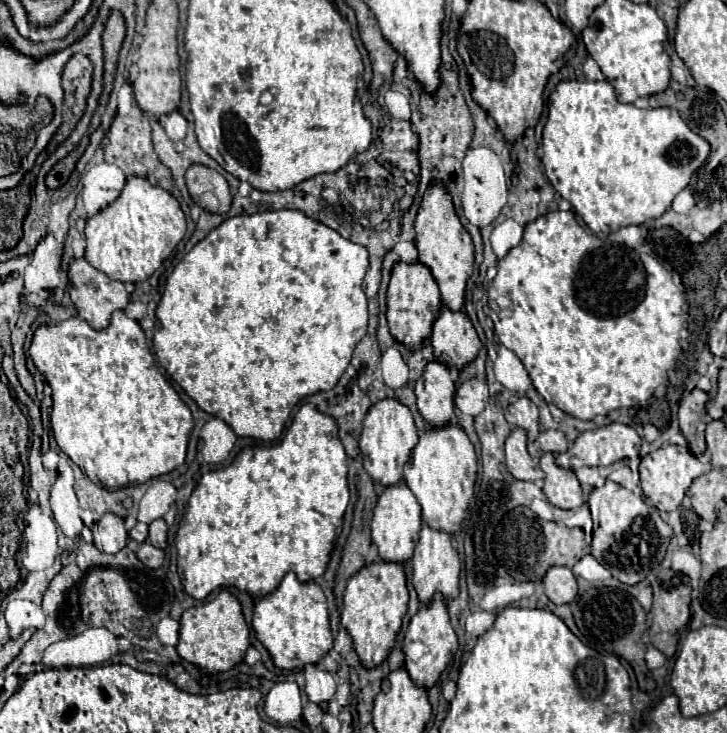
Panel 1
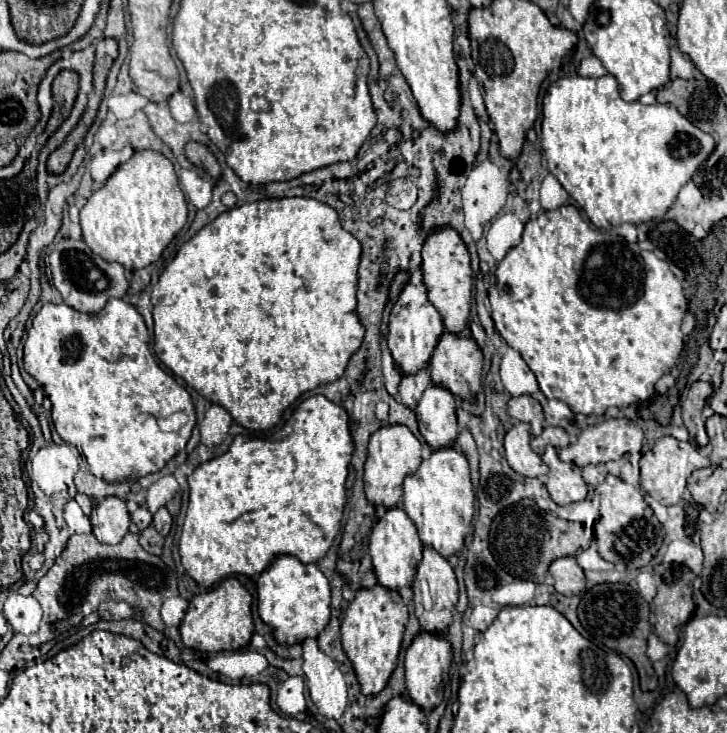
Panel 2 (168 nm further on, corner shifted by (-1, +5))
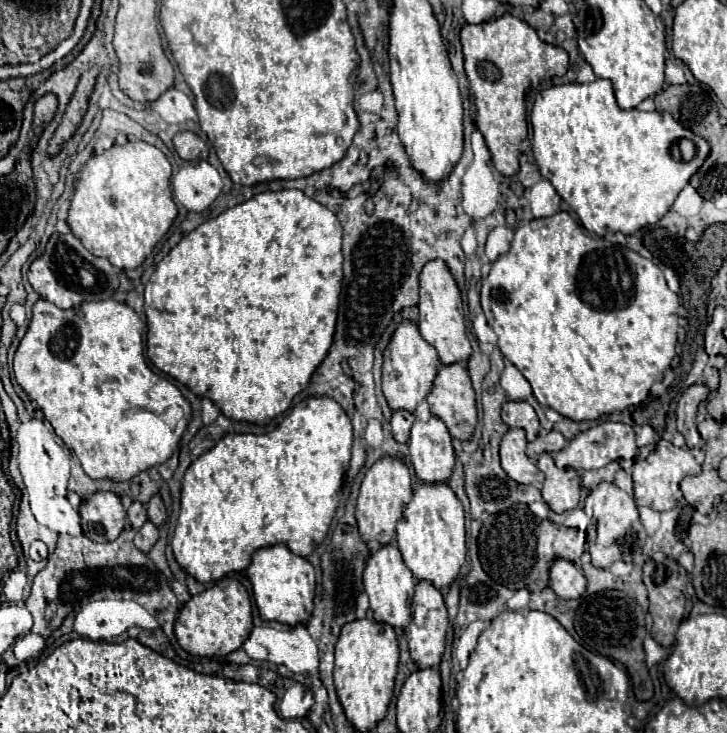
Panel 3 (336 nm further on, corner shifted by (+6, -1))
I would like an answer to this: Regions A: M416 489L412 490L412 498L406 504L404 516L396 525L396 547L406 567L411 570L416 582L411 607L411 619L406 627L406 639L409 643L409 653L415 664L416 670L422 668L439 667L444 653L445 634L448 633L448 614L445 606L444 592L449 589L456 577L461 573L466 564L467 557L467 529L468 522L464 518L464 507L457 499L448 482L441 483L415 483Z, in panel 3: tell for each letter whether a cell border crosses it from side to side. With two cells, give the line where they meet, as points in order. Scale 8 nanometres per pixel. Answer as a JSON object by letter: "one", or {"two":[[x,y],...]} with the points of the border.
{"A":{"two":[[416,582],[428,580],[442,594]]}}

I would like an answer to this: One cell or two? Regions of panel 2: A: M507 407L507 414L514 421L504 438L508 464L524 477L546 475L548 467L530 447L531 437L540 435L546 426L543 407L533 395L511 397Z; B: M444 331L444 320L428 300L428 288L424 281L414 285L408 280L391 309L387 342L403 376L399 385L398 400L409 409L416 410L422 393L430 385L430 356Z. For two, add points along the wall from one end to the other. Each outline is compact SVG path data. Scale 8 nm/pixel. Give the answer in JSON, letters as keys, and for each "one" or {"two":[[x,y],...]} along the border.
{"A":{"two":[[514,421],[526,422],[530,427],[531,436]]},"B":{"two":[[428,364],[424,364],[416,372],[403,376]]}}

